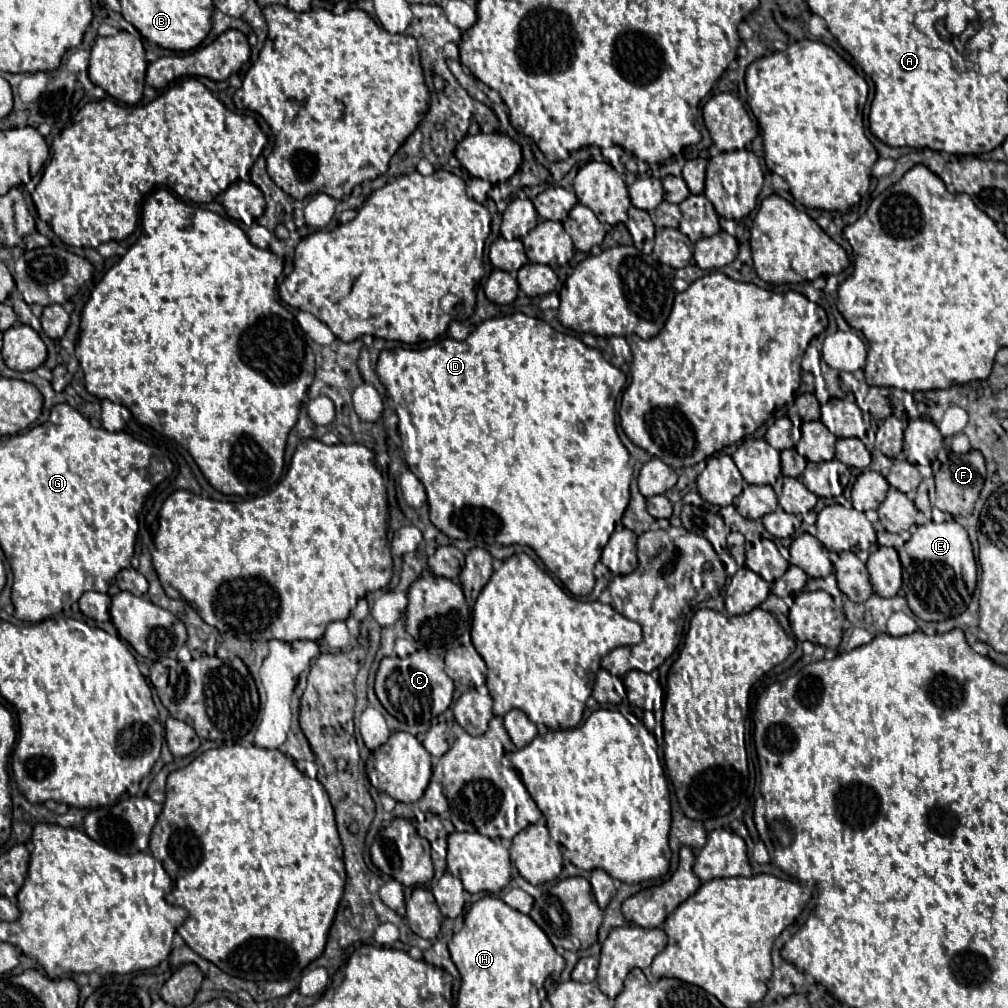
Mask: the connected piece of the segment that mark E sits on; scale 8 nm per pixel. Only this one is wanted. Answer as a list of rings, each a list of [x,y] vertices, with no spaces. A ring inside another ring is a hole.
[[[950,519],[944,523],[932,521],[926,525],[918,525],[912,537],[904,543],[904,549],[900,549],[900,561],[902,561],[902,589],[906,591],[908,605],[916,617],[920,617],[922,621],[946,621],[966,611],[972,597],[968,577],[970,581],[976,581],[976,561],[972,555],[972,543],[968,539],[968,533],[960,523]]]

